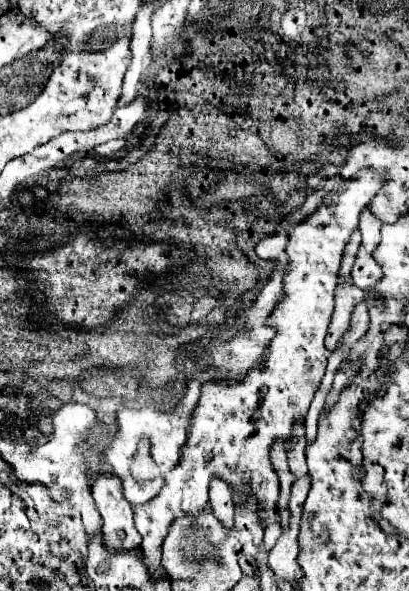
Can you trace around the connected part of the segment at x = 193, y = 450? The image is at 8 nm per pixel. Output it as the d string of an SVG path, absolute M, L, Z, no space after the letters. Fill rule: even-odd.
M363 169L359 179L351 181L337 181L335 189L323 197L323 203L317 207L315 213L311 213L301 223L291 225L289 229L289 241L285 247L285 253L289 257L285 265L285 295L275 305L273 313L267 317L267 325L275 329L275 337L267 345L261 361L257 367L251 367L239 381L233 383L217 383L207 381L201 385L201 397L197 401L197 407L193 409L193 415L189 417L189 429L187 429L187 443L181 449L181 461L177 467L173 467L167 473L165 485L157 497L145 505L133 507L135 513L135 525L139 535L143 537L141 551L145 553L145 563L155 575L165 575L165 569L161 567L161 543L167 535L169 523L185 513L199 513L207 505L207 491L209 491L209 479L211 475L219 475L225 483L233 485L233 489L245 491L243 483L251 481L251 489L255 497L259 499L259 515L261 521L267 523L275 515L275 505L279 499L279 477L269 461L269 449L277 437L289 439L291 427L295 421L303 421L305 413L309 409L309 403L319 387L319 381L325 373L329 351L323 345L327 327L331 323L331 315L335 309L335 285L337 285L337 273L343 259L345 245L349 243L351 233L359 227L359 213L365 205L369 205L371 197L375 197L385 187L385 173L377 173L373 169Z

